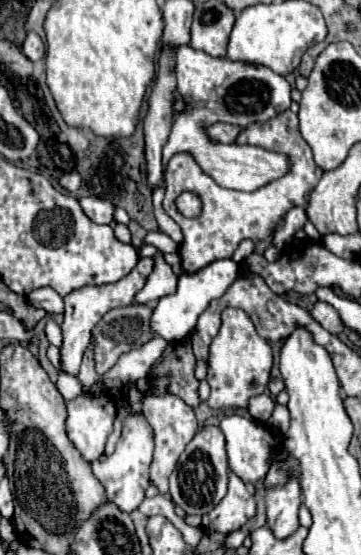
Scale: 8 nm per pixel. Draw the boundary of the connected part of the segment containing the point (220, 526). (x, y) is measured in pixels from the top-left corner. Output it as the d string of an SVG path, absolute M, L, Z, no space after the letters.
M230 470L228 472L228 492L222 502L204 514L202 528L206 532L232 532L244 526L256 514L256 500L248 492L246 484Z

